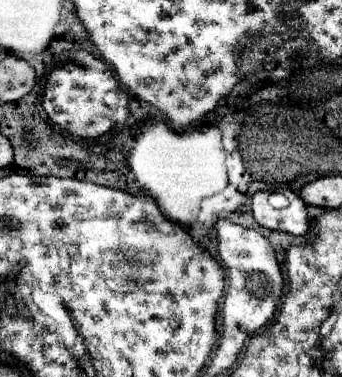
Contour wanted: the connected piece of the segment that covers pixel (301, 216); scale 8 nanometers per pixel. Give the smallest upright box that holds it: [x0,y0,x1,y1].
[252,189,310,235]

